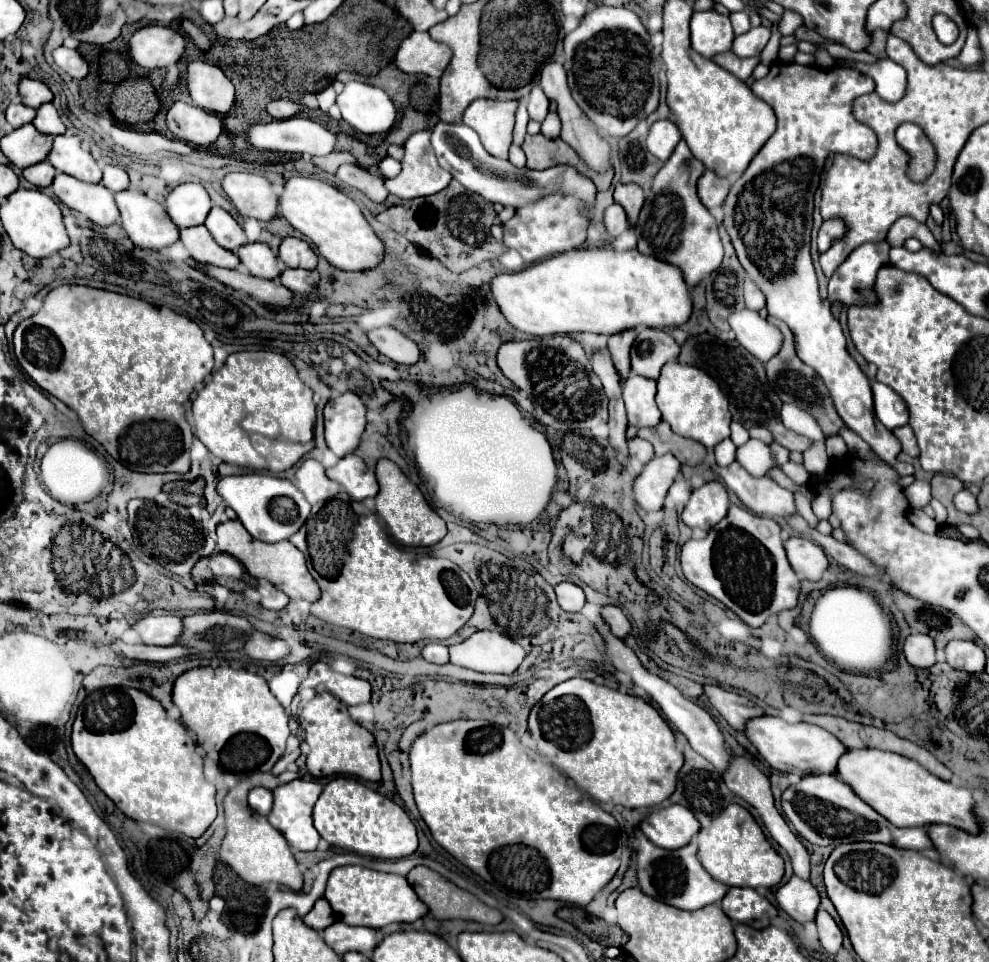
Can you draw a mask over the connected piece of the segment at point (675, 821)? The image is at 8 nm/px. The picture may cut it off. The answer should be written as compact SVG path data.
M670 805L668 809L648 815L640 829L654 845L662 849L680 849L688 845L690 839L700 831L700 823L690 809L684 809L682 805Z

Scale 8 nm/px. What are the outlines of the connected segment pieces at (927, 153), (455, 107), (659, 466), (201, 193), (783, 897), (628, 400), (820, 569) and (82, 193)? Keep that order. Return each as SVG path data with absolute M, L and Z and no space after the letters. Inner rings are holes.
M903 123L897 128L897 143L910 155L908 175L914 181L922 181L934 169L934 149L922 129L912 123Z
M484 1L462 5L462 11L456 17L452 17L452 23L450 23L452 45L450 47L452 47L454 59L440 79L440 109L438 109L440 121L458 123L462 121L464 109L474 99L496 99L496 85L492 85L492 81L488 81L488 77L484 77L484 73L480 73L480 67L476 65L476 57L480 51L480 13L484 5L486 5Z
M667 453L654 457L634 479L634 501L644 511L658 511L663 506L668 487L672 485L676 473L680 471L680 462Z
M182 183L170 191L164 201L166 215L178 227L194 227L204 223L208 211L212 209L210 197L200 183Z
M792 875L790 881L778 889L776 899L780 909L784 909L792 919L800 923L812 921L820 905L816 887L798 875Z
M632 373L628 381L624 381L628 439L636 436L638 429L656 427L662 421L662 415L654 403L654 395L656 395L656 381L652 379L644 379Z
M790 537L784 543L784 549L786 549L786 555L788 555L788 561L790 561L792 569L798 575L802 575L800 579L818 581L828 567L828 559L826 559L822 547L812 543L810 539Z
M58 173L54 177L52 191L68 209L82 213L96 225L112 225L118 221L120 213L116 209L114 195L102 183L88 185Z

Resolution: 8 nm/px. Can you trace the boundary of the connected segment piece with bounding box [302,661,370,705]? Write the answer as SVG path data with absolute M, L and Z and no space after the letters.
M316 661L310 667L308 677L302 683L302 687L318 687L318 685L322 685L323 691L328 691L326 693L336 695L346 705L360 705L360 703L370 701L370 683L368 681L358 679L358 677L340 675L322 661Z

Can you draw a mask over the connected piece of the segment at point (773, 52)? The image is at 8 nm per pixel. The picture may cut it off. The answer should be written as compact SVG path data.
M761 17L761 20L762 24L771 30L772 35L767 45L760 54L760 63L771 66L777 60L778 51L780 48L780 39L782 35L777 29L776 25L774 27L774 24L769 20L764 17Z

